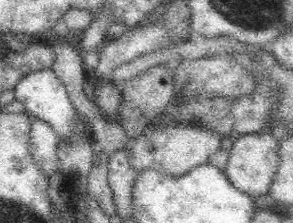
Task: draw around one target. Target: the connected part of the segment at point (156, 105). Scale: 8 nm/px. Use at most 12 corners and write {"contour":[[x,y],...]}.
{"contour":[[181,61],[121,82],[122,130],[144,134],[173,96]]}

